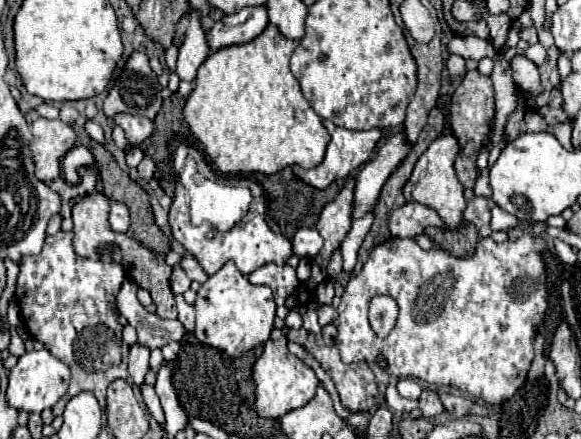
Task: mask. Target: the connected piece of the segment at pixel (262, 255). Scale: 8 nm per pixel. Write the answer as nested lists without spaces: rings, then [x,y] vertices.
[[[235,179],[235,185],[243,185],[249,187],[253,193],[253,203],[251,209],[247,211],[247,215],[239,221],[239,225],[235,225],[233,229],[221,233],[221,231],[213,231],[213,237],[203,235],[203,239],[197,239],[197,227],[191,225],[189,221],[189,203],[187,203],[187,189],[177,183],[177,191],[175,191],[175,199],[173,205],[169,209],[169,225],[173,231],[173,237],[199,261],[199,265],[209,273],[217,273],[229,259],[233,259],[237,263],[237,269],[243,275],[249,275],[251,271],[255,271],[257,267],[263,267],[267,263],[277,263],[277,265],[285,265],[287,259],[293,255],[293,245],[287,237],[283,235],[275,235],[267,223],[265,223],[265,191],[253,183],[251,179]]]

